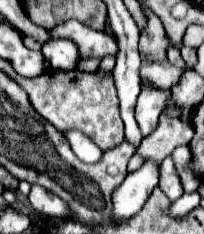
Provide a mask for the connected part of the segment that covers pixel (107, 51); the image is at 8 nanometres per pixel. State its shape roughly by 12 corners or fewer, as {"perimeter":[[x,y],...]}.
{"perimeter":[[76,20],[50,30],[78,46],[78,62],[118,54],[116,40]]}

